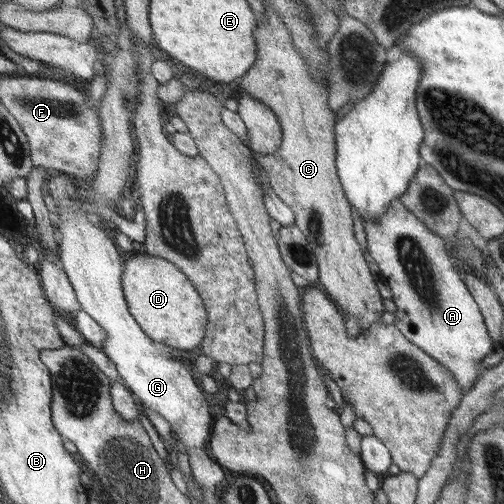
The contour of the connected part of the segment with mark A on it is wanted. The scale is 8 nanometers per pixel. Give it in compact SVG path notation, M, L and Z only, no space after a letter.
M399 198L391 203L384 214L378 218L367 218L363 225L368 251L378 264L381 283L391 289L392 300L397 306L394 324L409 341L413 341L418 348L423 348L430 357L446 366L446 369L454 374L454 378L457 378L463 392L469 392L483 372L481 365L484 358L494 351L496 346L489 335L480 305L474 300L468 285L455 268L452 256L444 245L444 239L432 232L423 221L418 220Z

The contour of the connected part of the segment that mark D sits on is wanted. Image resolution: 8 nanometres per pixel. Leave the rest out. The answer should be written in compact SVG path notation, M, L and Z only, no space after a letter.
M139 252L125 263L124 285L130 312L141 328L155 341L180 350L196 348L208 331L204 299L192 281L169 260Z

